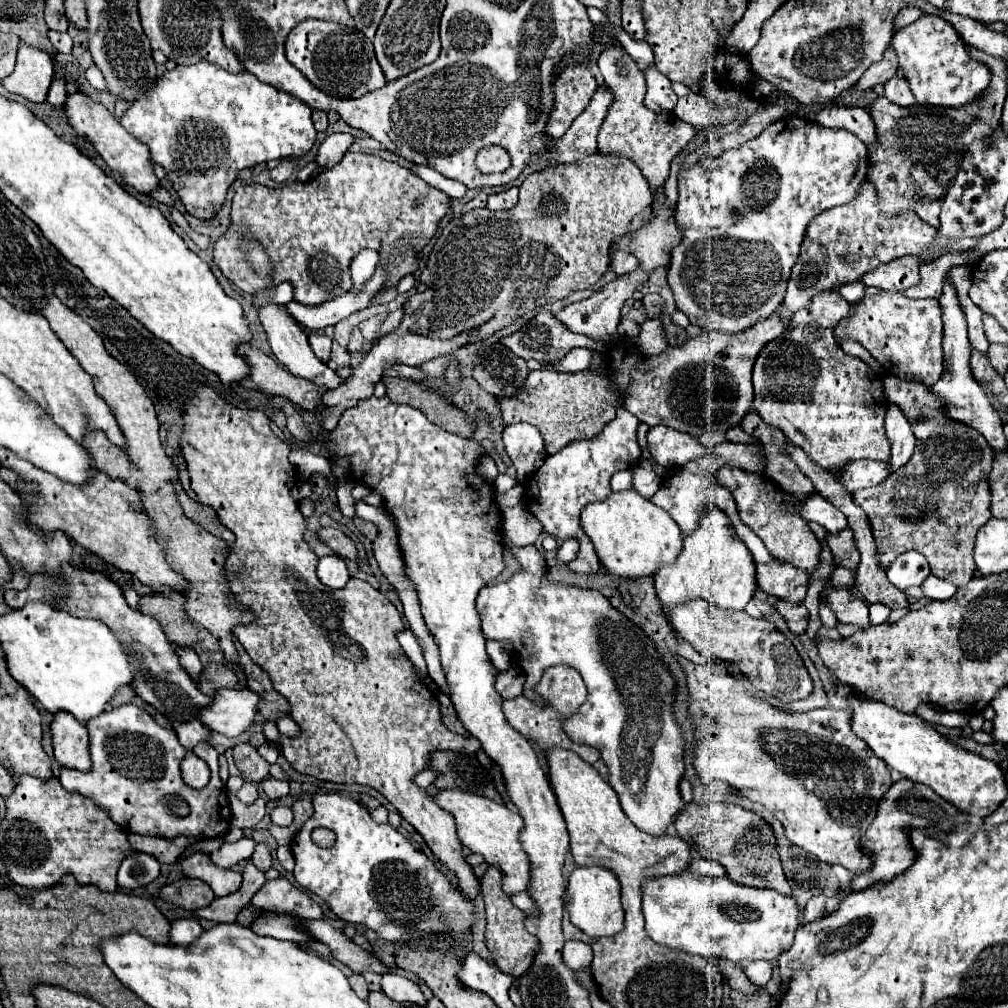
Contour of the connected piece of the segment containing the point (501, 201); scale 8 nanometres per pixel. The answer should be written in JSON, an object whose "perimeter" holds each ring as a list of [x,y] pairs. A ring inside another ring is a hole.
{"perimeter":[[[509,188],[499,194],[491,194],[487,208],[489,210],[511,210],[517,204],[517,188]]]}

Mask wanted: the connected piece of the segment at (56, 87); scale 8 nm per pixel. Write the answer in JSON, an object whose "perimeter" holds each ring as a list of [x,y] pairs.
{"perimeter":[[[53,80],[47,102],[53,104],[53,108],[61,108],[61,104],[65,102],[65,82],[63,80]]]}

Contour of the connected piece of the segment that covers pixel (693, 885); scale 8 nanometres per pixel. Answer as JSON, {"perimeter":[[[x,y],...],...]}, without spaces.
{"perimeter":[[[683,870],[681,874],[659,876],[643,880],[643,896],[641,896],[643,914],[647,920],[647,934],[653,942],[661,946],[669,946],[675,950],[683,950],[687,954],[699,954],[707,960],[775,960],[781,952],[791,948],[793,934],[799,926],[799,906],[793,898],[783,896],[775,890],[757,890],[735,884],[727,876],[721,878],[705,878],[695,876],[693,872]]]}

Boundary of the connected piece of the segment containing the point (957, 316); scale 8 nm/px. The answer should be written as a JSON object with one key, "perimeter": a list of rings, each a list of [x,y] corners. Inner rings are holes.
{"perimeter":[[[945,276],[945,280],[943,280],[943,294],[939,296],[939,304],[941,304],[943,326],[945,326],[943,350],[947,350],[947,370],[943,370],[941,380],[938,380],[935,386],[932,386],[932,390],[935,390],[937,394],[941,394],[942,398],[948,400],[949,406],[945,410],[947,416],[951,416],[953,420],[963,422],[963,424],[975,428],[977,432],[981,432],[995,454],[997,452],[1005,452],[1007,450],[1007,440],[1005,440],[1005,434],[1003,434],[1001,416],[991,406],[991,402],[985,396],[983,388],[979,388],[979,384],[975,384],[975,380],[971,376],[971,368],[969,368],[971,344],[969,344],[969,338],[967,338],[967,320],[965,320],[965,314],[963,314],[963,310],[959,306],[955,286],[949,282],[949,276]],[[953,404],[958,404],[958,407],[953,406]]]}

